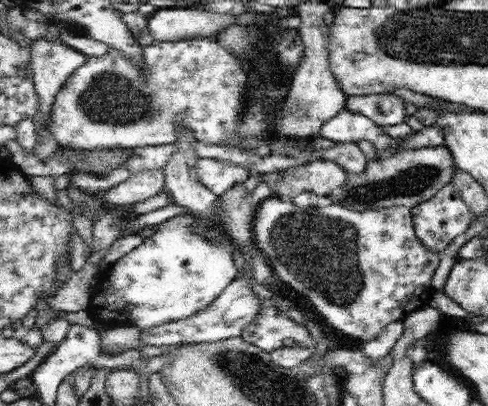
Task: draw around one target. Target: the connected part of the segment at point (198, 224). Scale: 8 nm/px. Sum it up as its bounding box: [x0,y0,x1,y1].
[87,212,239,328]

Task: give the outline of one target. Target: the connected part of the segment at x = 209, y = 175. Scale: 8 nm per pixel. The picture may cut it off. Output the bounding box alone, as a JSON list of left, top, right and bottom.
[197,158,252,197]

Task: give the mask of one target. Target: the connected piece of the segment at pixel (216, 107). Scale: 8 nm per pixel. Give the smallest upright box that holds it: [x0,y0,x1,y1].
[52,39,246,148]

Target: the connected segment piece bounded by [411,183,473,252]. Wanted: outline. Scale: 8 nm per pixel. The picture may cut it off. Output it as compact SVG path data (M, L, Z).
M453 183L447 184L434 198L428 202L411 208L414 226L418 238L422 239L430 248L442 252L456 236L466 232L472 220L472 213L466 203L460 199L458 189Z

